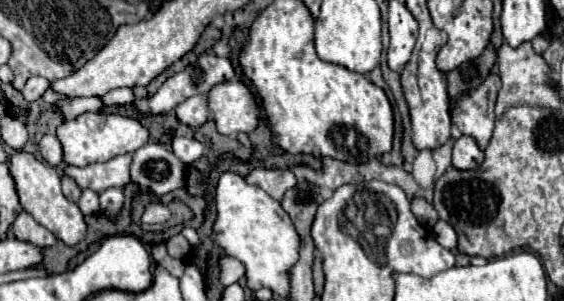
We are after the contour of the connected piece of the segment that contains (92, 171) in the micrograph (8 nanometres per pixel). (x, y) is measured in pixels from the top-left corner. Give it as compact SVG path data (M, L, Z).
M121 154L109 162L95 162L89 166L65 166L65 176L73 178L81 190L91 188L93 192L103 192L111 186L125 186L129 182L131 154Z

